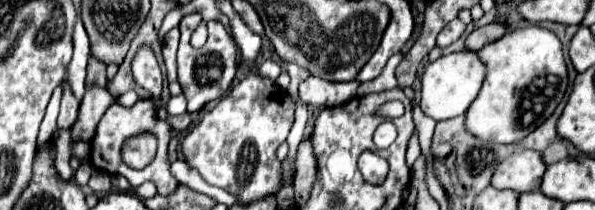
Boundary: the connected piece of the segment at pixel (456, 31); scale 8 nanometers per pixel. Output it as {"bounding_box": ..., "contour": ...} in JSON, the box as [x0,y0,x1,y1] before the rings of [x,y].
{"bounding_box":[438,19,466,47],"contour":[[[454,19],[450,25],[446,25],[440,35],[438,35],[438,47],[448,47],[450,43],[454,43],[462,33],[464,33],[466,25],[460,19]]]}

